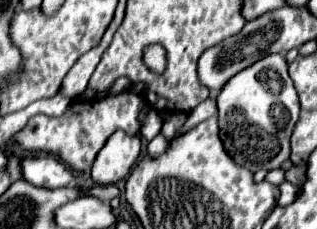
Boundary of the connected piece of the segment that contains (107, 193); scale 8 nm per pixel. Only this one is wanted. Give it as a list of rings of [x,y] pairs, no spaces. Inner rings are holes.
[[[95,186],[89,194],[95,196],[95,198],[99,198],[99,200],[103,200],[103,202],[109,202],[115,196],[119,196],[119,188],[117,186]]]

